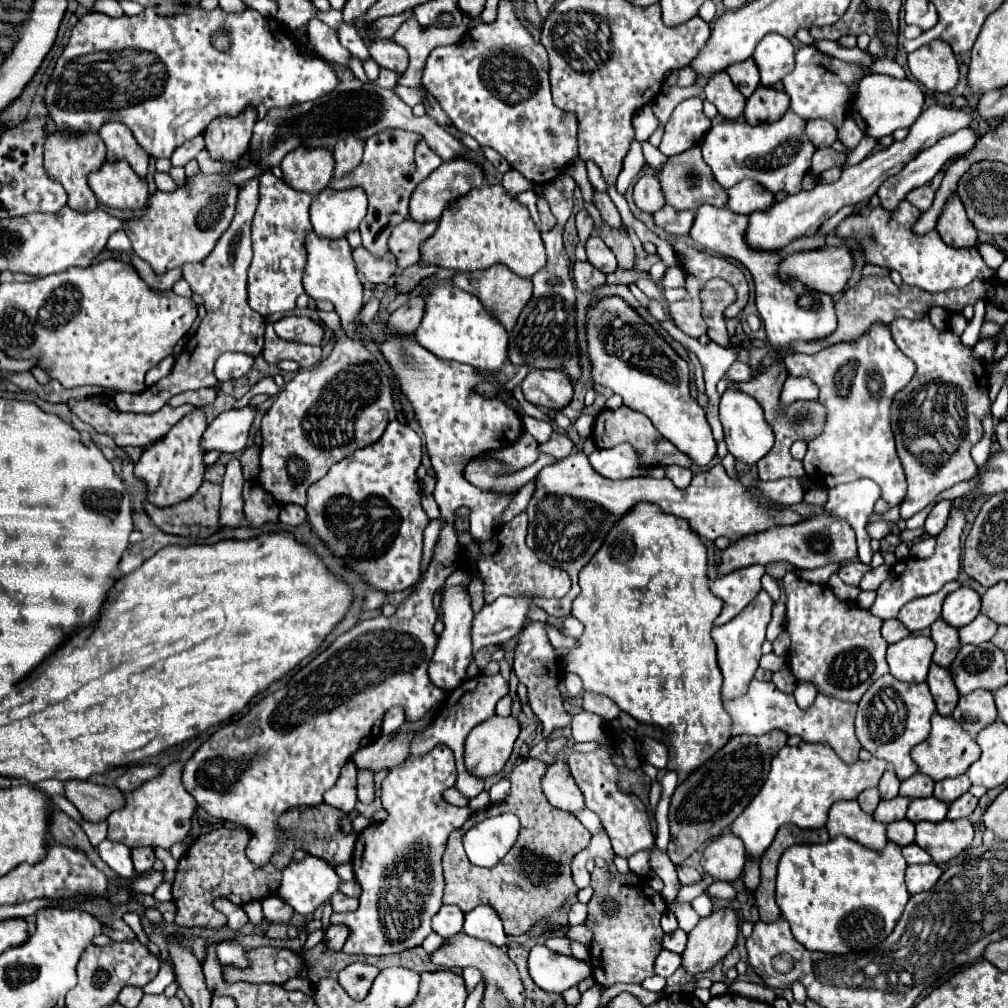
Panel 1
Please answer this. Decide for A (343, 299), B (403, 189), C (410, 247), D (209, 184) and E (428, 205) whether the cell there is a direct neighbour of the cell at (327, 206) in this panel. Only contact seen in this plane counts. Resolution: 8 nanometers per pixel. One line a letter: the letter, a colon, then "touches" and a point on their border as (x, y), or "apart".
A: touches (326, 237)
B: touches (365, 194)
C: apart
D: apart
E: apart

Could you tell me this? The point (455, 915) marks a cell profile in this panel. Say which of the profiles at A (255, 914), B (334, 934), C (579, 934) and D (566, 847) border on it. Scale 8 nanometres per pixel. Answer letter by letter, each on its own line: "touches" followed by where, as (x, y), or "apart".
A: apart
B: apart
C: apart
D: touches (454, 904)

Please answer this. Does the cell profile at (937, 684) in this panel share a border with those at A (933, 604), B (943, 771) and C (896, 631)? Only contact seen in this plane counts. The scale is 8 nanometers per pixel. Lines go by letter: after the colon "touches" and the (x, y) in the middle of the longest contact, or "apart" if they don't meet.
A: apart
B: touches (942, 715)
C: apart

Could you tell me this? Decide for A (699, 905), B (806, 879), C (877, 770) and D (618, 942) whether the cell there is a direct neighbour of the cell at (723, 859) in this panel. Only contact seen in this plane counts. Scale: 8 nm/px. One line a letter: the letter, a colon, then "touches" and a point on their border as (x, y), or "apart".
A: apart
B: apart
C: touches (740, 839)
D: apart

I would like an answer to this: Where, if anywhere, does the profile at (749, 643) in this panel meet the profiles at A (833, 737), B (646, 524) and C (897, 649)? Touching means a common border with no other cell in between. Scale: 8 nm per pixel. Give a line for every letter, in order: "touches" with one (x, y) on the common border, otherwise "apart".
A: touches (739, 695)
B: touches (717, 661)
C: apart

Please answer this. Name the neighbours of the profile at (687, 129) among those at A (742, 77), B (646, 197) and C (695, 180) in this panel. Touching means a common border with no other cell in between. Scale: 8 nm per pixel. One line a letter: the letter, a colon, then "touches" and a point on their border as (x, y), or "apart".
A: apart
B: apart
C: touches (684, 151)

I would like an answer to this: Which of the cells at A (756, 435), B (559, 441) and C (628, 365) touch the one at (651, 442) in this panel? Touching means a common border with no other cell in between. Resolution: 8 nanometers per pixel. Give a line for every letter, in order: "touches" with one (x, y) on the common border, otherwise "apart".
A: apart
B: apart
C: touches (659, 431)

